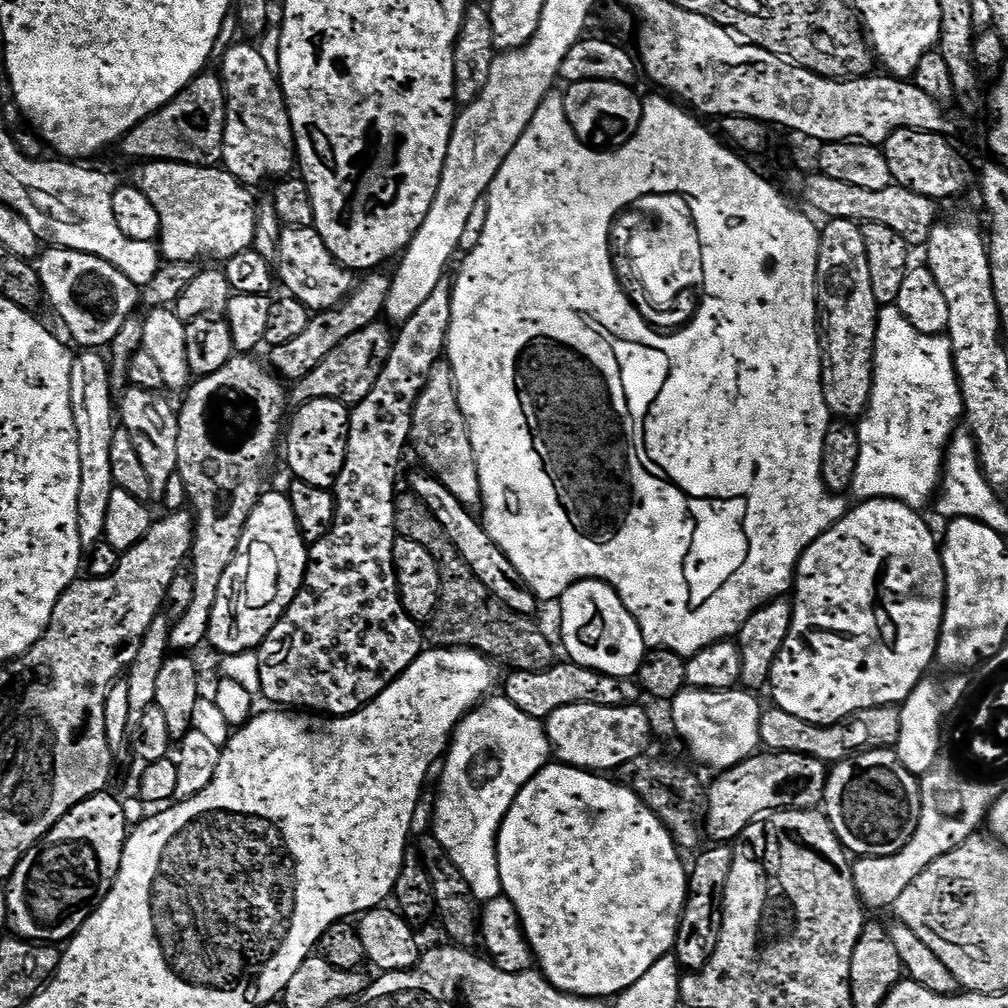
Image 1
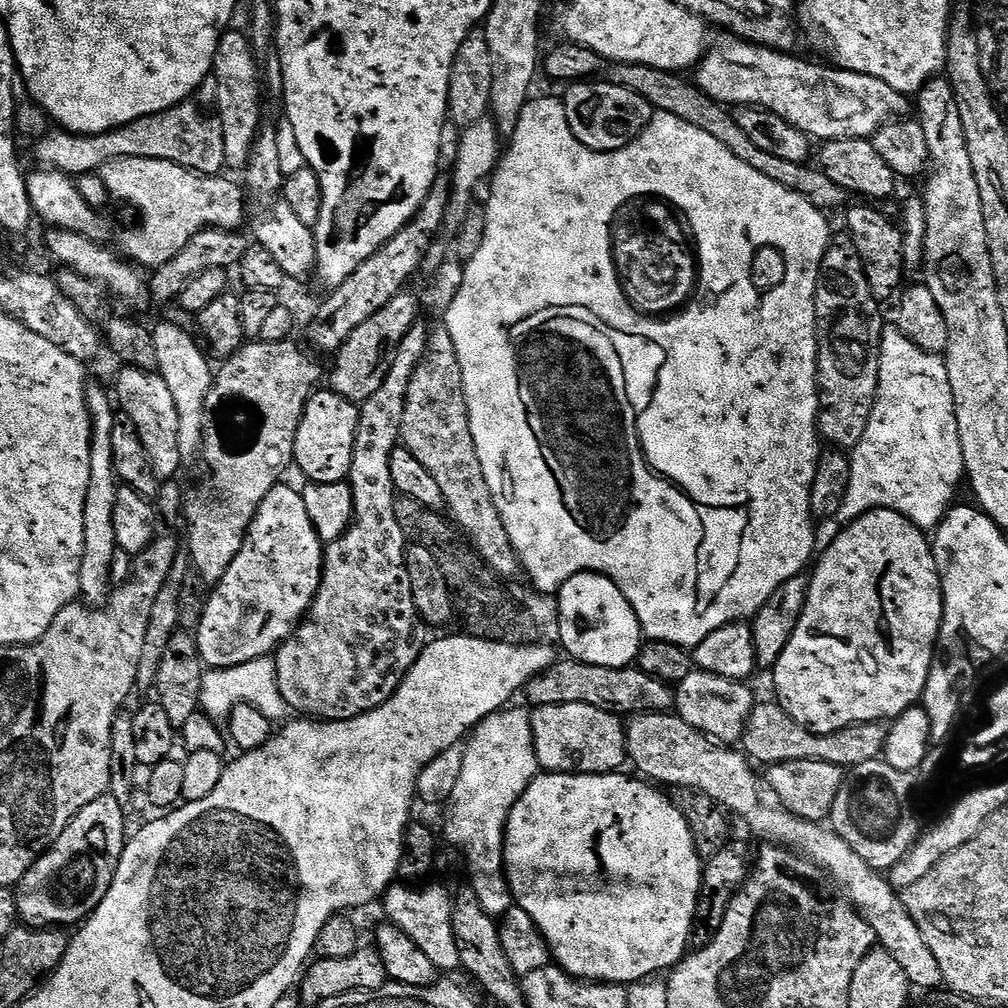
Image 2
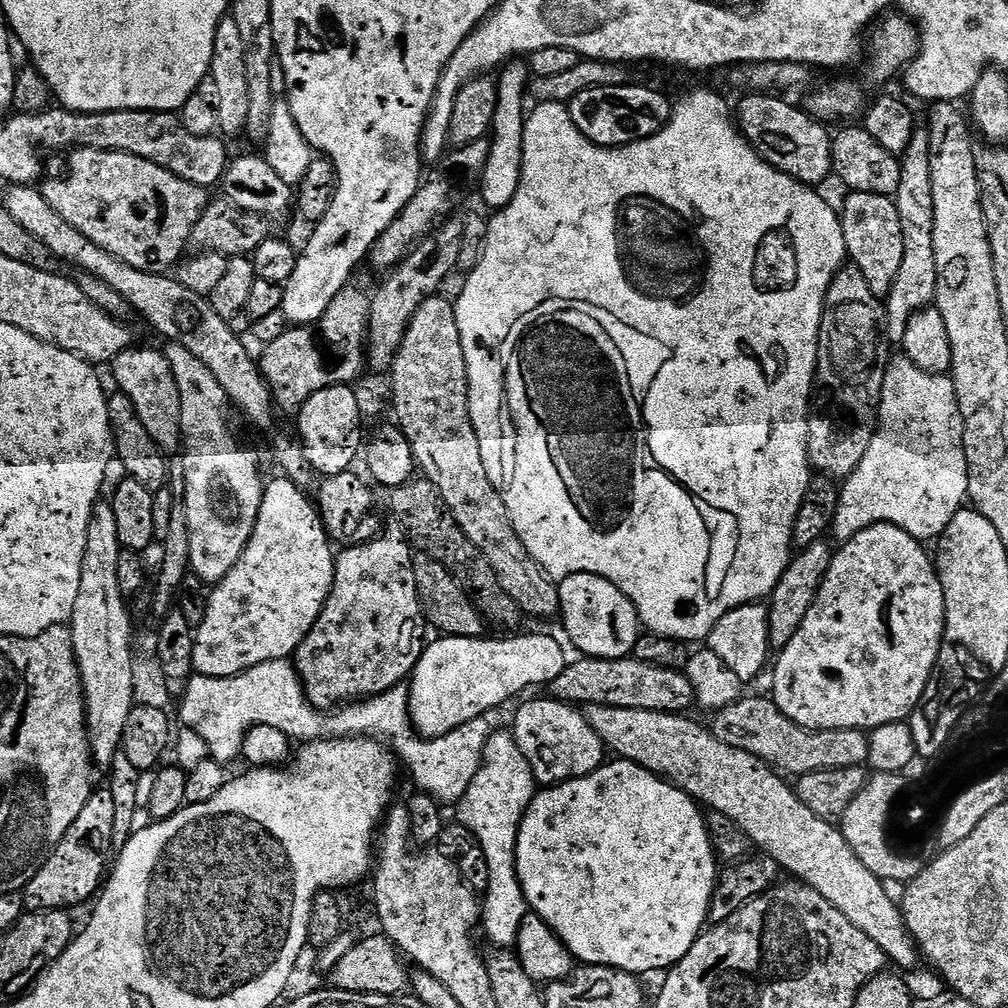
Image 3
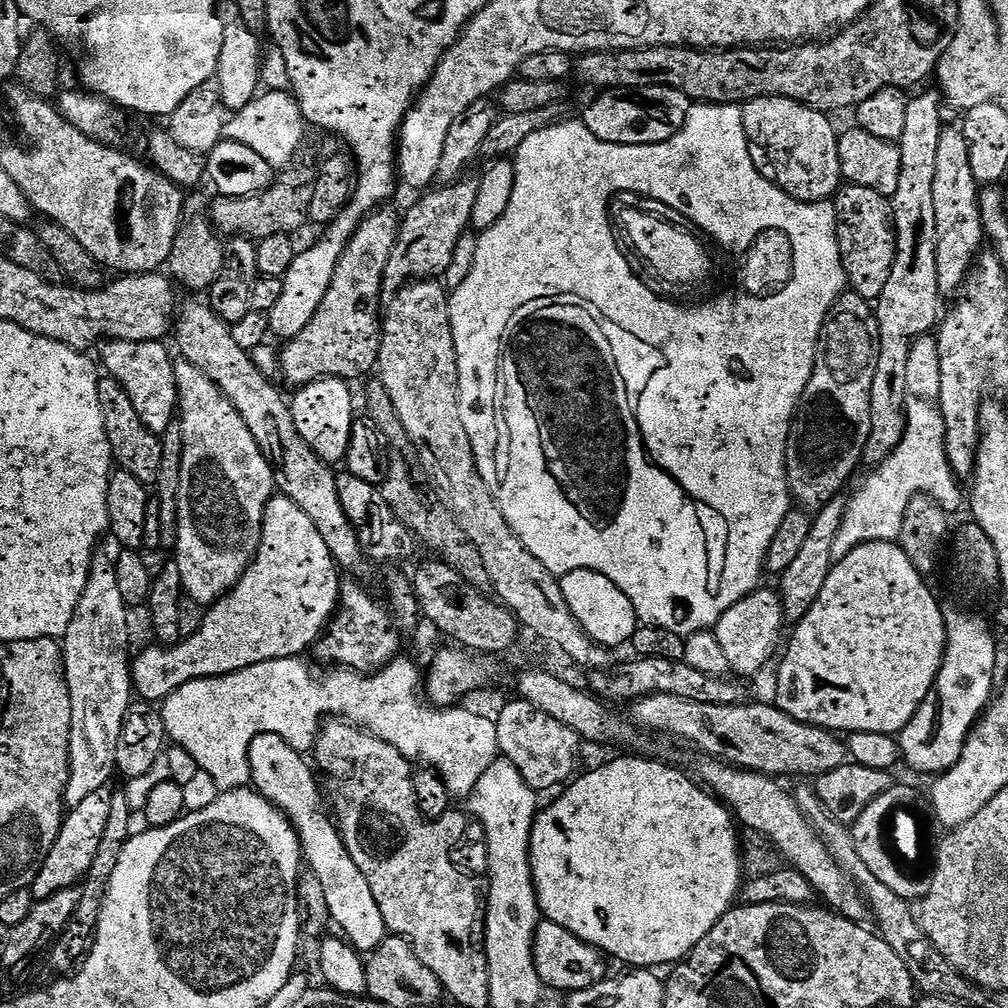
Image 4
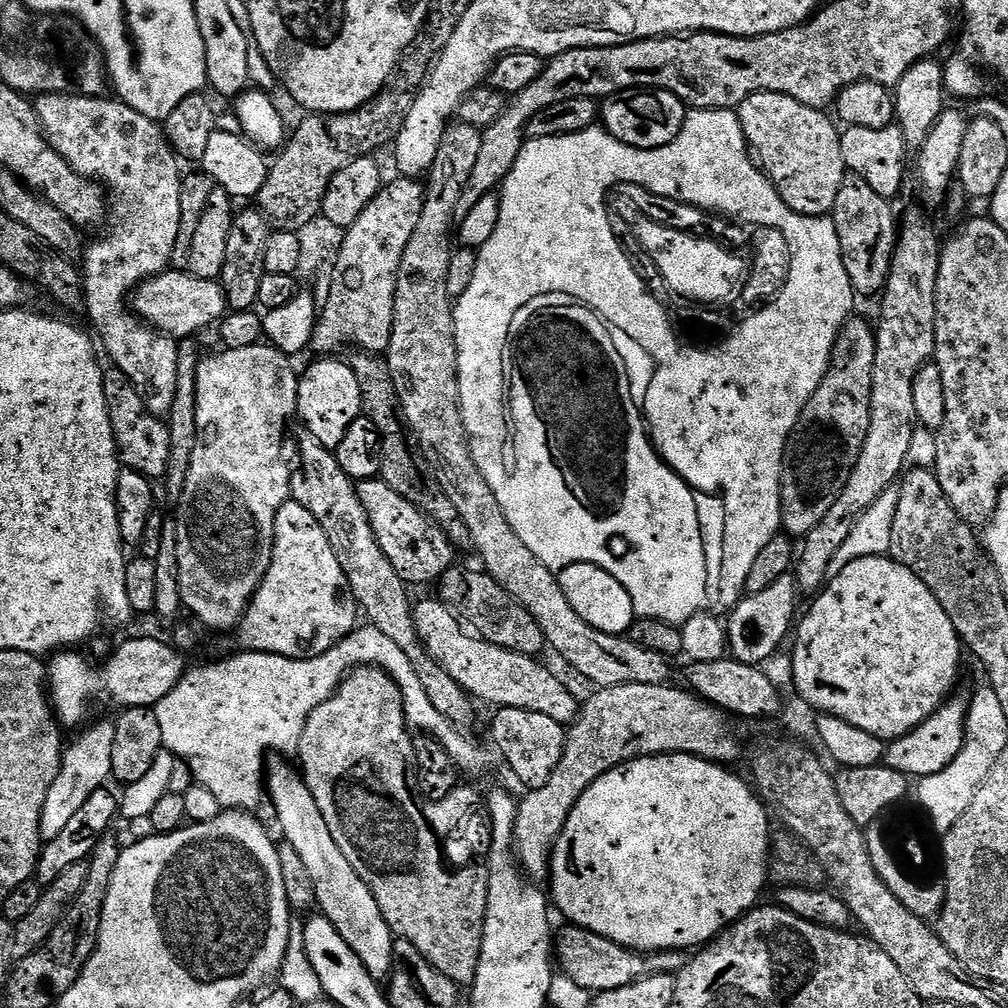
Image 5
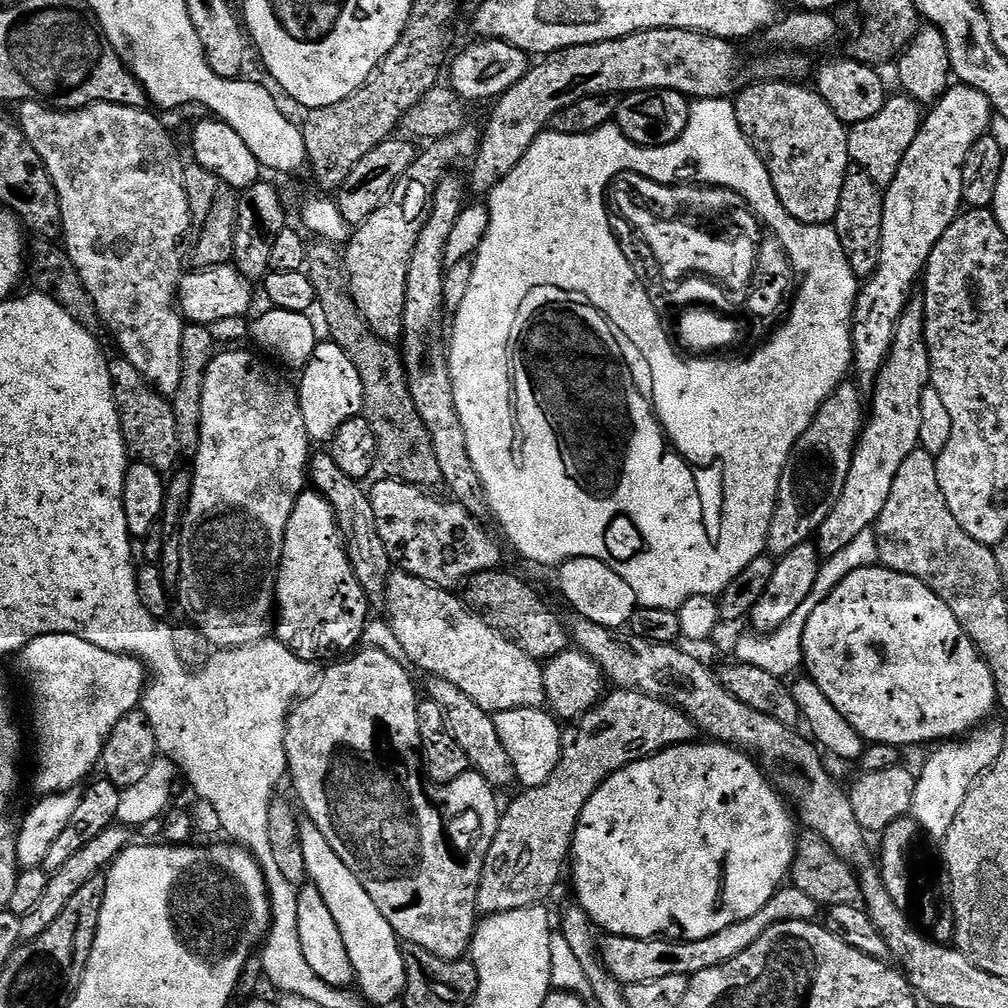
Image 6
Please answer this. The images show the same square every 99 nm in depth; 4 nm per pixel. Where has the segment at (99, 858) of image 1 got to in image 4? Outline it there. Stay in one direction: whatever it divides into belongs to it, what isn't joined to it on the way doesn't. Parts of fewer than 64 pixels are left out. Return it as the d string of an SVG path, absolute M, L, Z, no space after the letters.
M108 786L97 790L65 815L64 825L60 827L46 862L30 885L33 901L50 898L50 894L58 894L58 890L75 888L87 876L94 854L98 854L98 842L102 842L102 830L106 830L106 822L110 818L113 795L113 789Z

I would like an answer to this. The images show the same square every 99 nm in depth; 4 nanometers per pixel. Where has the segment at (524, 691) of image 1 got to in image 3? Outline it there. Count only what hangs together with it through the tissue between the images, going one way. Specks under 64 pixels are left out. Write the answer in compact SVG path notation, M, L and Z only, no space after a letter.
M584 656L569 662L562 674L554 678L550 685L550 696L553 700L562 700L566 704L573 706L618 706L626 710L654 710L655 712L675 712L677 714L687 713L688 707L696 704L694 686L690 682L687 671L666 670L662 666L650 666L646 662L635 658L625 658L622 660L607 660L597 656Z

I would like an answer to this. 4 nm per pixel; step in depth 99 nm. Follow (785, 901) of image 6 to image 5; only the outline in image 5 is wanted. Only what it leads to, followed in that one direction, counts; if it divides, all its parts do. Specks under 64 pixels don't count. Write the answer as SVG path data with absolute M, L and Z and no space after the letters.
M564 926L554 936L554 960L559 971L566 978L584 987L591 994L618 990L618 986L630 986L648 976L675 974L684 967L686 956L683 951L650 952L641 955L631 948L623 948L618 942L610 942L610 938L602 938L602 934L588 932L584 928Z

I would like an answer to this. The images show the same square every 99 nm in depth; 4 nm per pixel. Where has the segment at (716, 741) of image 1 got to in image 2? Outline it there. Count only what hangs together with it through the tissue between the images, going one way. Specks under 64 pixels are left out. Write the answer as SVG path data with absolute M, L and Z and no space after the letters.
M694 670L681 684L675 685L674 708L690 726L705 732L713 740L732 746L743 737L744 727L754 707L752 692L748 687L747 683L739 680Z

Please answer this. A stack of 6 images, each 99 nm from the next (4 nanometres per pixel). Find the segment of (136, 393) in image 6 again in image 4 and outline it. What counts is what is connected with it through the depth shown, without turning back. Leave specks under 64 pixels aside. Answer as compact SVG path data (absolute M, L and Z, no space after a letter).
M111 378L101 379L98 386L98 398L102 402L102 418L106 422L106 434L110 438L113 461L123 471L134 474L138 482L149 486L156 486L162 474L162 462L164 461L164 441L157 433L151 432L138 416L138 410L134 408L134 402L130 400L130 394L120 383Z

